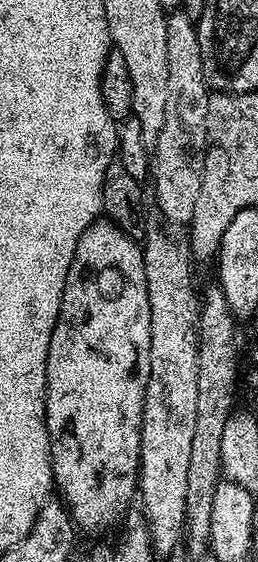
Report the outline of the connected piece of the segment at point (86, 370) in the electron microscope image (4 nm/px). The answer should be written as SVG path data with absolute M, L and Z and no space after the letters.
M97 220L86 228L60 305L46 360L46 428L52 447L52 480L72 521L81 531L96 534L124 518L140 481L140 433L144 397L150 380L150 300L141 243L113 222Z

